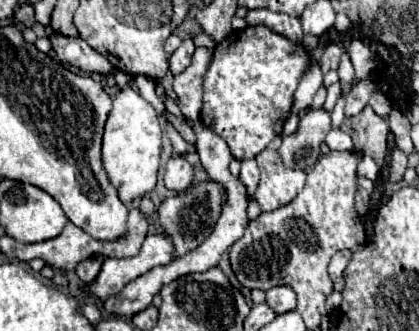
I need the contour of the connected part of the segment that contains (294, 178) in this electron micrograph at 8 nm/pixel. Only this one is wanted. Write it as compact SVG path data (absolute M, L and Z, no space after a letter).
M274 138L256 156L260 168L260 184L254 192L254 200L260 204L262 212L272 212L288 204L304 188L306 182L306 174L302 170L284 168L278 158L278 146L280 140Z

